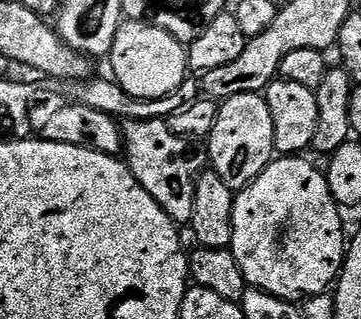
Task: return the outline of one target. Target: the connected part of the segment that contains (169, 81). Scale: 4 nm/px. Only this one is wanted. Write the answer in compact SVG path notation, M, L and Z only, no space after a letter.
M124 21L118 27L114 44L108 56L108 62L114 72L112 78L121 85L124 93L132 93L132 97L141 99L159 99L168 97L188 77L188 64L186 62L187 48L164 29L155 27L153 23L145 21Z

